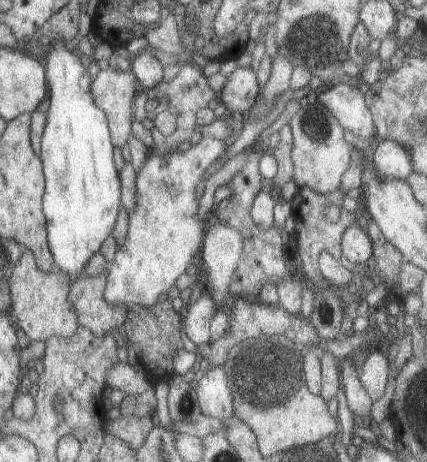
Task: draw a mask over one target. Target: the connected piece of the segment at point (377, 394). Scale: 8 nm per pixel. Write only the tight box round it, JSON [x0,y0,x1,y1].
[359,350,389,402]

